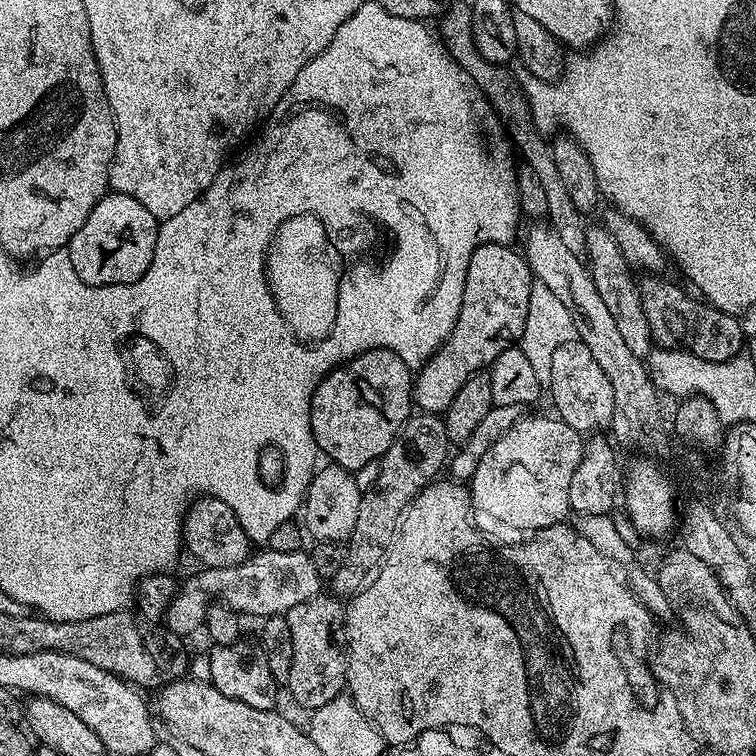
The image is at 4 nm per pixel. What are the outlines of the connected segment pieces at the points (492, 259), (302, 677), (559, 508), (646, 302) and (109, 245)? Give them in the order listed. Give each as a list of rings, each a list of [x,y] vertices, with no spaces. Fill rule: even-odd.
[[[479,244],[474,254],[468,256],[466,270],[466,292],[462,290],[462,306],[458,310],[458,318],[454,322],[454,330],[444,340],[444,345],[429,358],[424,367],[415,373],[412,386],[412,399],[415,407],[424,414],[444,414],[451,406],[458,390],[476,373],[491,369],[492,363],[507,348],[519,341],[526,326],[528,303],[532,293],[534,277],[528,269],[528,262],[515,247],[507,244]]]
[[[321,594],[294,606],[286,614],[294,642],[294,658],[290,662],[286,687],[289,694],[307,710],[326,706],[345,691],[348,683],[344,610],[345,605],[335,595]]]
[[[521,417],[486,450],[470,481],[472,502],[518,524],[524,534],[541,532],[569,515],[570,482],[584,457],[585,437],[559,418],[551,418]]]
[[[648,274],[643,279],[638,284],[640,301],[646,322],[650,322],[653,345],[679,348],[706,362],[726,362],[741,355],[745,347],[744,330],[741,321],[733,313],[713,308],[707,302],[701,303],[695,295],[687,296],[678,285],[662,280],[664,278],[659,275]]]
[[[109,191],[90,210],[90,218],[82,222],[82,230],[74,234],[74,238],[66,246],[66,251],[78,278],[82,282],[94,286],[110,286],[111,284],[132,284],[146,274],[152,265],[154,250],[156,249],[156,235],[160,224],[135,198],[130,194]],[[90,234],[102,234],[100,242],[92,242]],[[104,254],[104,258],[102,258]]]

